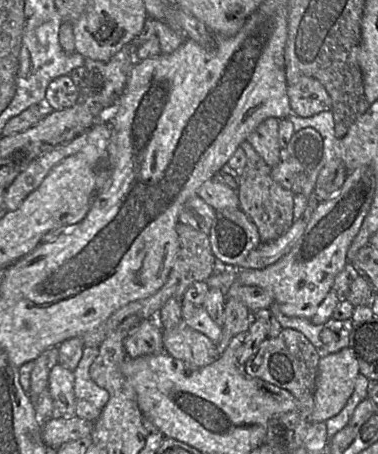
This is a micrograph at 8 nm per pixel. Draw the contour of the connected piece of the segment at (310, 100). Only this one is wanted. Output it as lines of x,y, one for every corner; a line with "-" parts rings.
302,76
296,82
287,84
286,90
293,115
308,118
323,111
331,111
332,101
328,92
325,87
313,77

